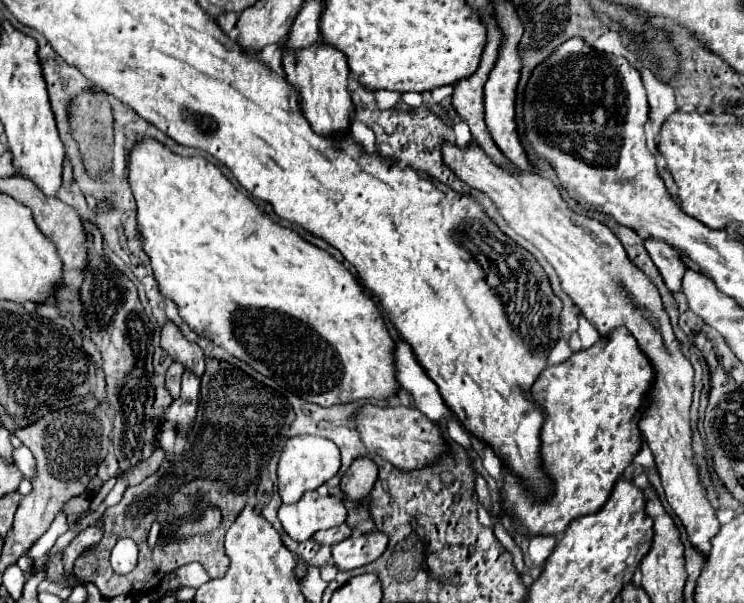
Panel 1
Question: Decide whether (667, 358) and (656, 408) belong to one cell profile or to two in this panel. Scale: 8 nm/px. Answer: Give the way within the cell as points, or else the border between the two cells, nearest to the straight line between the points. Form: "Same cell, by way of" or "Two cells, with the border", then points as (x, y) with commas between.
Same cell, by way of (662, 385)

